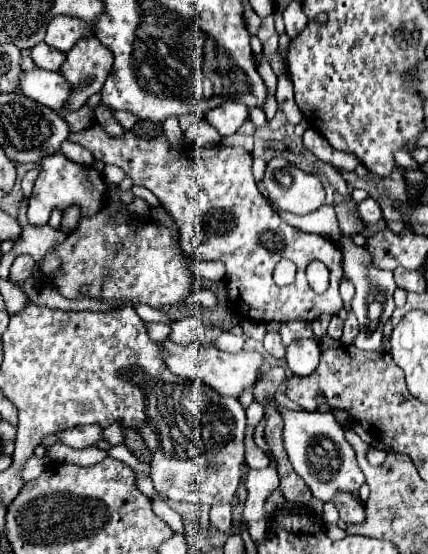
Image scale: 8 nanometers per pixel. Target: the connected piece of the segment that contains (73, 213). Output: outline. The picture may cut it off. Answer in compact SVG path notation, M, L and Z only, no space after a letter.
M73 205L68 207L62 215L62 221L61 221L61 231L69 234L71 233L78 224L78 220L80 217L80 209Z

